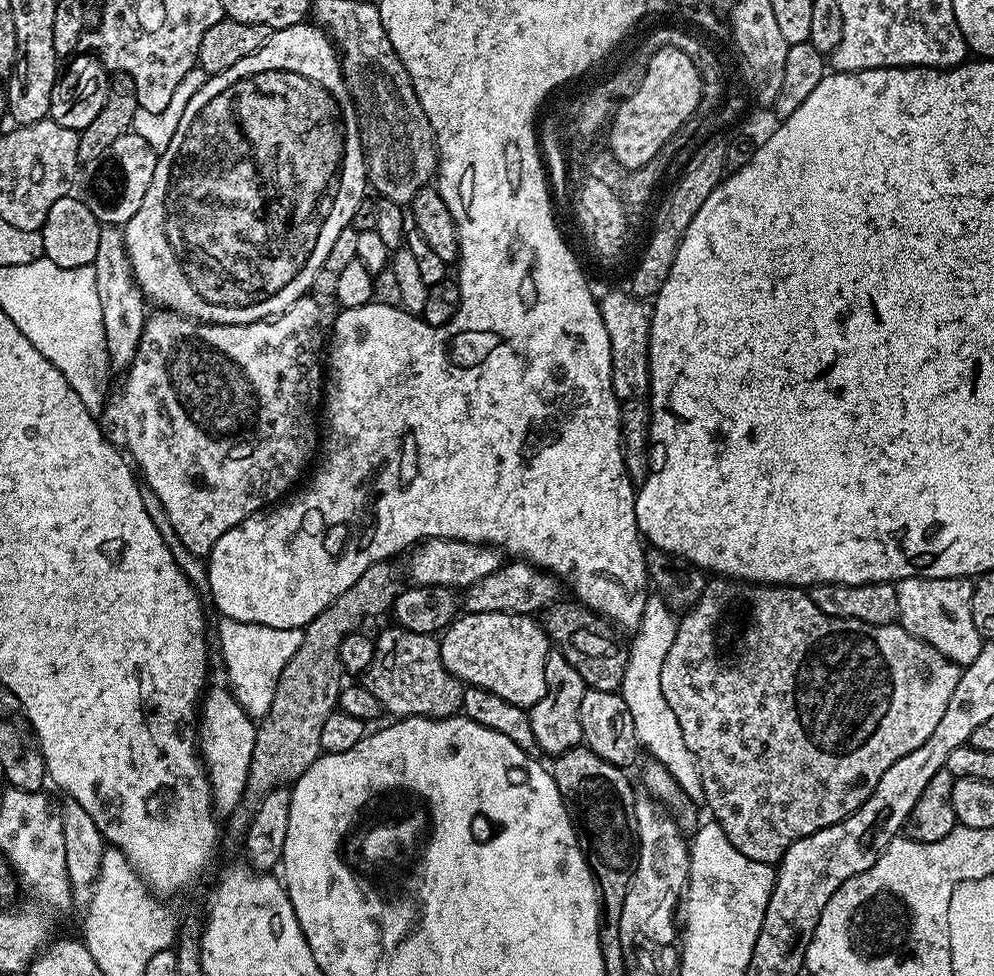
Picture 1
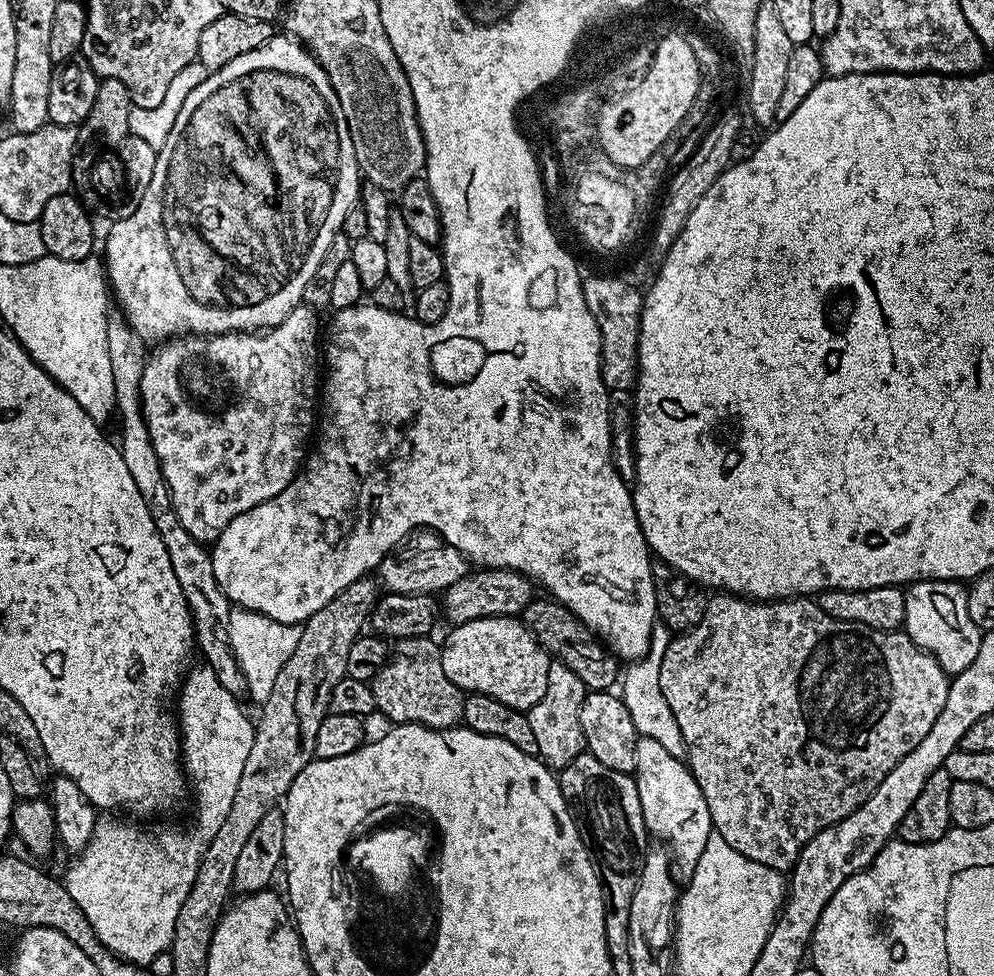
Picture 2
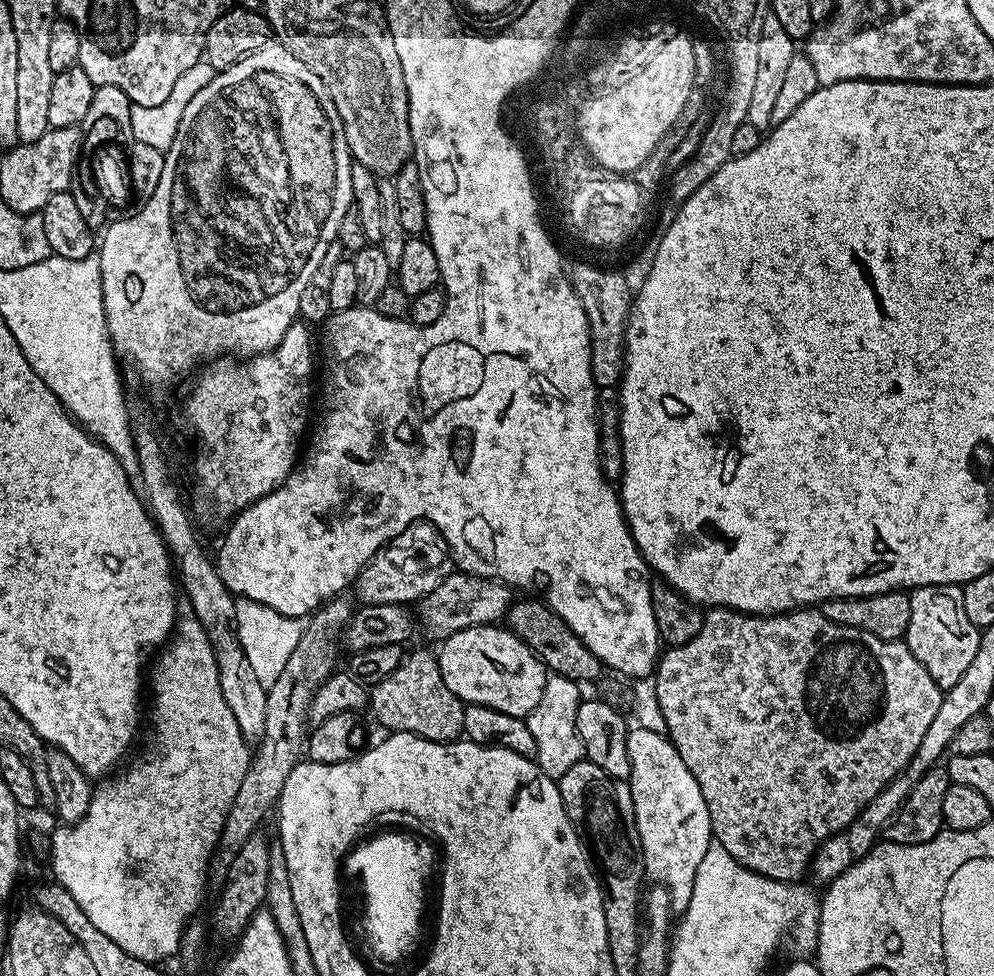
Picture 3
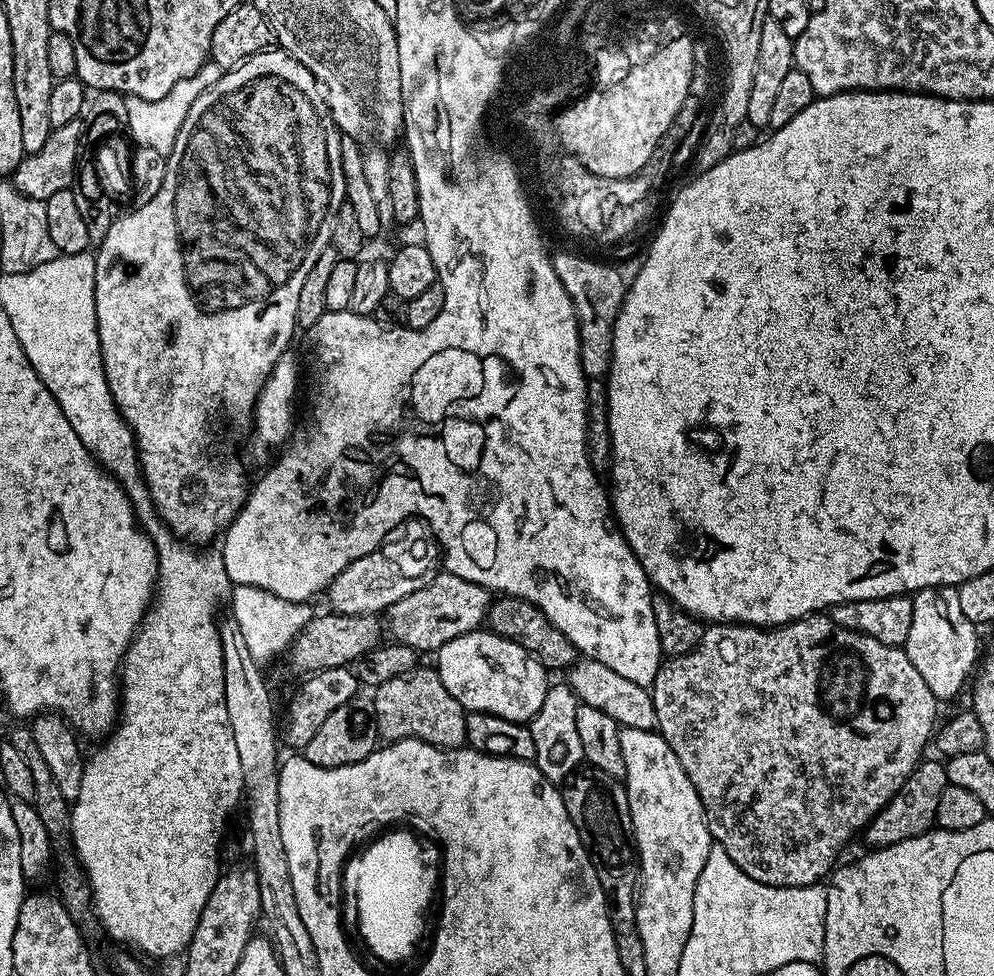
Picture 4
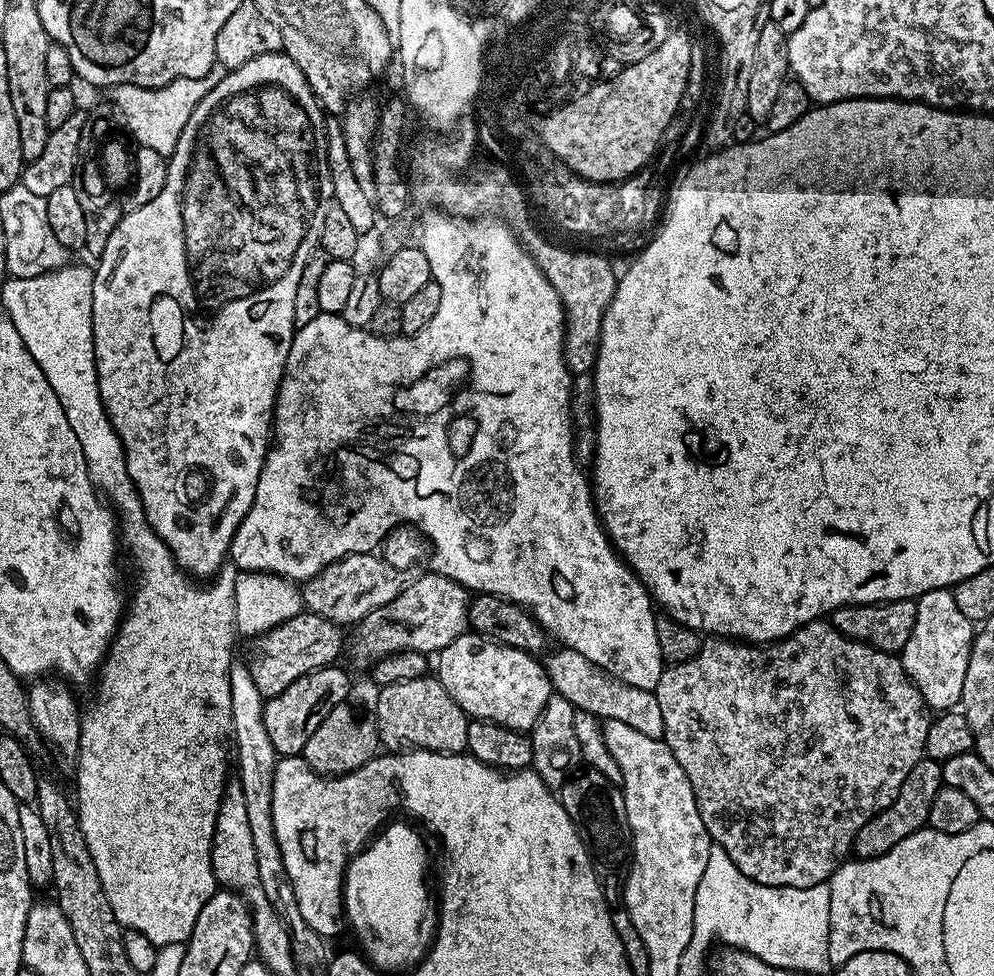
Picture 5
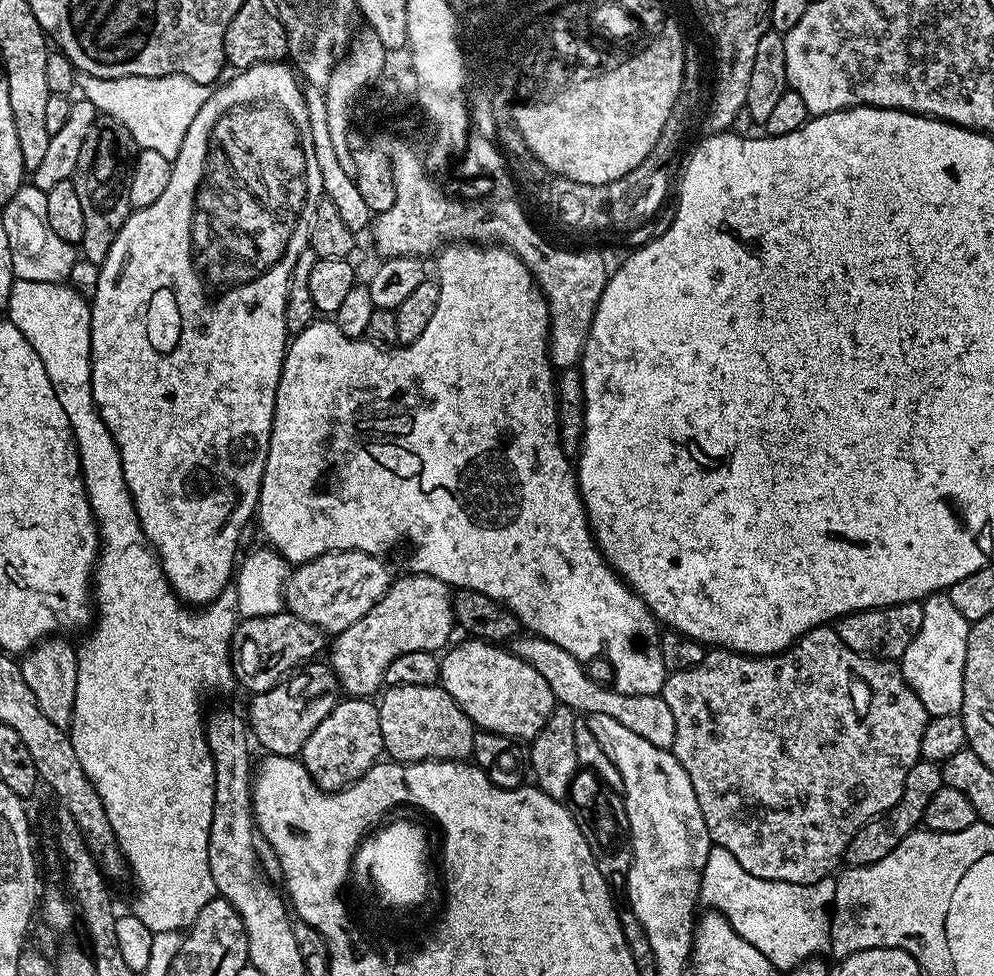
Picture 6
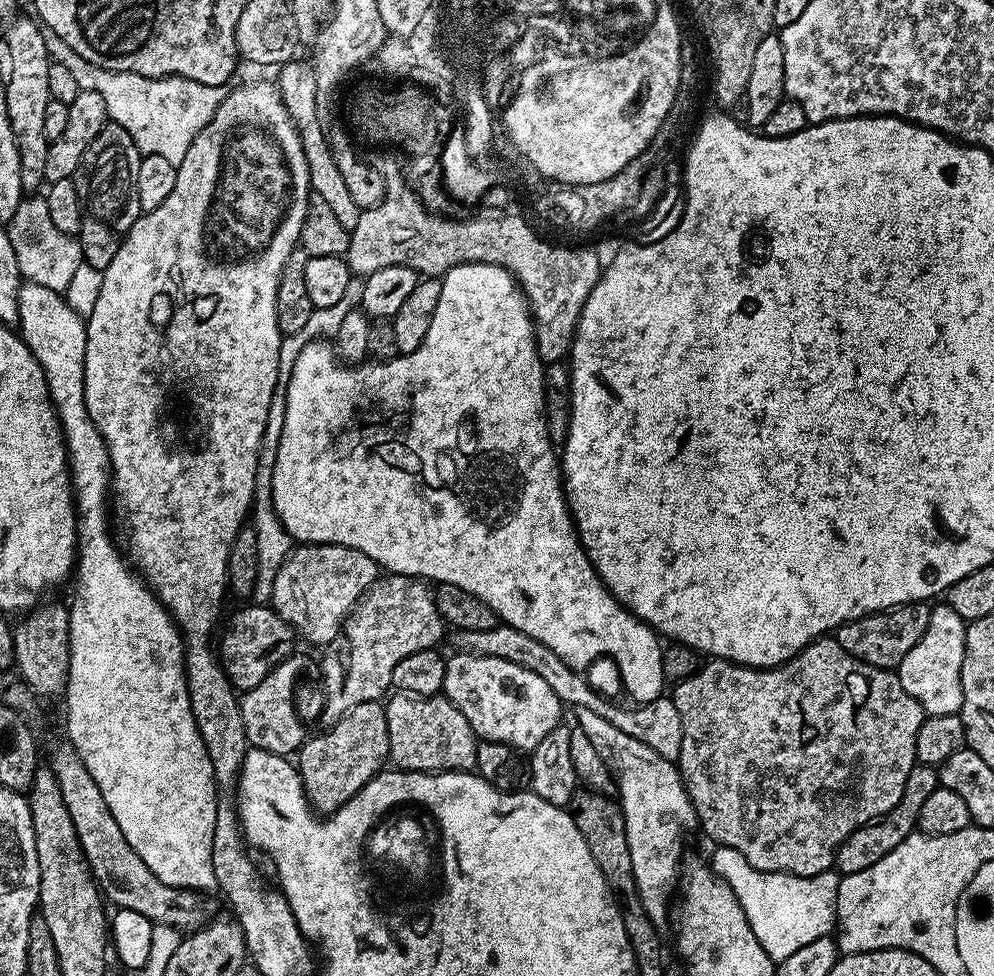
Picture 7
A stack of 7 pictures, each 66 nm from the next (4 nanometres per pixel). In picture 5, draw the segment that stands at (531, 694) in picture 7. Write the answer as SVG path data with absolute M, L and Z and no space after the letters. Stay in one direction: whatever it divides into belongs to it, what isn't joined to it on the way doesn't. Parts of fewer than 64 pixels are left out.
M471 630L454 638L450 646L438 653L434 672L468 717L489 720L519 732L533 728L546 702L554 695L543 663L533 653L495 644Z

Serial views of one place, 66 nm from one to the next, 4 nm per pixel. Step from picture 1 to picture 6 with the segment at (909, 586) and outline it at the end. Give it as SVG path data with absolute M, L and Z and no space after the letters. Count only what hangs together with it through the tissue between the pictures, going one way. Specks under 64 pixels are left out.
M933 594L923 601L916 631L906 650L899 657L900 673L918 694L918 702L929 717L957 714L964 701L964 667L970 622L954 610L947 594Z

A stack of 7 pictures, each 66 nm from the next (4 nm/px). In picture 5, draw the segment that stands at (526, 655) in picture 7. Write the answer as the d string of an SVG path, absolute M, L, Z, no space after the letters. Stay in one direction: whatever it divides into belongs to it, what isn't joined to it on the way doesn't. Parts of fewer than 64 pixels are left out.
M563 646L557 649L557 652L549 651L548 660L543 661L544 671L548 674L548 681L552 683L555 695L566 698L566 702L570 702L578 712L594 714L601 721L626 722L626 726L646 734L646 738L663 740L664 719L653 689L623 684L615 676L609 676L603 668L597 668L594 662L590 662L590 658L578 654L578 650Z

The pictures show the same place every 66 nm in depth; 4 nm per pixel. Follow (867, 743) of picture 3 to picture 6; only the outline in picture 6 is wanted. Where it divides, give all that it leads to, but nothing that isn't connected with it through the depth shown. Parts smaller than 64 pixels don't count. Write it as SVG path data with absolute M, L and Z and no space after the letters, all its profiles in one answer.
M821 626L811 628L786 651L774 656L746 656L729 652L726 648L712 648L705 651L702 662L694 670L665 675L662 695L666 706L670 706L674 714L676 727L670 750L678 758L682 770L686 770L690 786L694 786L694 794L698 798L698 806L702 810L702 818L713 845L730 850L730 854L738 858L738 866L754 874L754 878L787 884L813 884L829 879L841 867L846 846L856 831L866 826L866 822L890 811L902 798L906 774L910 774L912 767L921 760L922 730L926 730L930 717L922 702L918 702L918 694L914 694L912 687L905 682L899 663L892 661L891 664L888 660L891 659L864 656L850 650L850 646L838 638L835 627Z

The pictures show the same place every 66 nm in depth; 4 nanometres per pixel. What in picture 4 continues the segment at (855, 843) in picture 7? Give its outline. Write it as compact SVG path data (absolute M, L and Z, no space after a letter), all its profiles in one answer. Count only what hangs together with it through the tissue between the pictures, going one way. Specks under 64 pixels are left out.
M921 759L908 781L901 786L900 793L863 829L862 836L868 839L869 849L894 846L898 842L906 842L906 838L918 838L924 832L933 831L938 801L942 799L942 790L946 790L949 783L944 764L939 759L928 759Z

